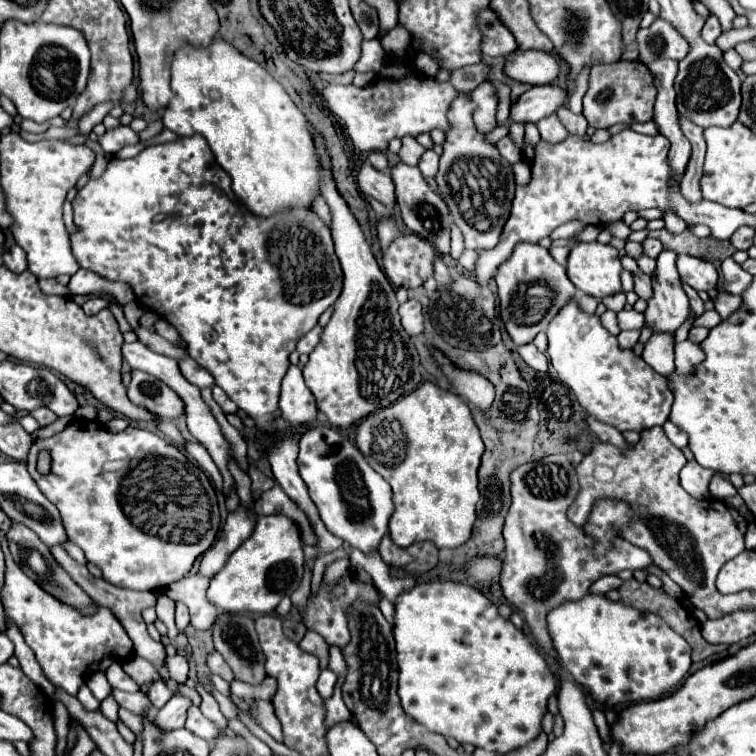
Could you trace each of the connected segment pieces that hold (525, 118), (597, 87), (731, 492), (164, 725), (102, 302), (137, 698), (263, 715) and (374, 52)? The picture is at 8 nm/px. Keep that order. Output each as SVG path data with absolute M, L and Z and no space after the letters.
M539 85L523 93L517 103L511 105L511 119L515 123L537 123L543 117L553 115L559 107L567 105L569 93L557 85Z
M615 61L611 65L593 65L589 91L583 97L583 115L593 129L607 129L615 123L645 123L653 117L655 85L651 71L641 61Z
M716 472L709 485L710 495L717 499L724 501L729 497L735 496L738 492L731 482L724 478L723 473Z
M173 695L165 707L161 707L155 715L153 721L159 729L163 731L175 731L175 729L183 729L185 725L185 717L187 717L187 709L191 707L191 699L185 695Z
M95 297L95 299L89 299L89 301L83 303L83 311L85 311L87 315L95 315L95 313L99 313L101 309L105 309L107 305L109 305L107 299L99 299L99 297Z
M111 689L109 693L119 705L123 705L125 709L133 711L133 713L145 713L147 709L151 709L151 701L147 701L147 697L137 691L137 693L125 693L125 691L119 691L119 689Z
M257 701L257 707L251 709L253 715L259 719L261 727L277 741L283 741L283 731L281 731L281 725L279 725L279 719L275 717L275 711L273 711L273 705L271 701Z
M378 39L365 40L361 45L361 57L355 65L355 71L368 72L374 70L379 72L386 59L386 53Z

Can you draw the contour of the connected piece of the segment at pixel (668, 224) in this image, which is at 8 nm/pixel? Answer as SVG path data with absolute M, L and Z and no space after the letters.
M665 213L663 221L665 221L665 229L671 233L683 233L687 229L687 225L675 213Z

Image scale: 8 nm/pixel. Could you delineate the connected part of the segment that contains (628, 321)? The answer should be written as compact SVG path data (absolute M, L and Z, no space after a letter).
M635 309L619 313L619 327L621 327L621 331L625 331L625 329L639 329L641 331L643 325L645 325L643 313L637 313Z

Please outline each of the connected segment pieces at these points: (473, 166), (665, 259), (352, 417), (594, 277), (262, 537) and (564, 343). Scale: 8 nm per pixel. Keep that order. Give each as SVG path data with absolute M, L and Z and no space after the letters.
M459 93L453 99L449 107L449 131L445 133L443 155L435 181L457 227L463 231L465 247L481 251L493 249L499 243L515 195L515 181L511 165L499 155L497 147L487 141L487 135L475 129L473 111L475 103L469 95Z
M663 251L657 257L657 267L651 277L653 295L649 299L651 309L647 307L645 317L649 325L649 313L651 313L651 325L649 329L653 333L675 333L691 313L689 299L683 291L681 277L675 267L677 253Z
M317 133L315 147L323 163L321 193L333 213L331 233L345 279L343 293L335 303L335 313L325 325L319 345L309 355L309 363L303 367L303 377L315 397L317 409L327 417L327 421L333 427L349 429L373 411L385 409L399 397L417 389L423 379L417 349L399 321L399 303L395 301L395 291L385 273L379 269L359 223L335 189L331 179L331 161L323 139Z
M599 241L577 243L567 257L567 277L571 283L597 299L621 291L621 271L617 249Z
M283 515L259 517L247 541L231 553L225 567L211 579L207 599L225 613L273 613L285 595L291 595L303 577L305 555L297 525Z
M571 299L549 323L549 361L559 373L559 379L567 383L581 407L595 419L617 427L619 431L637 431L663 425L669 419L673 405L673 393L667 387L667 379L655 373L633 351L621 351L617 337L613 337L599 321L597 315L587 315Z

